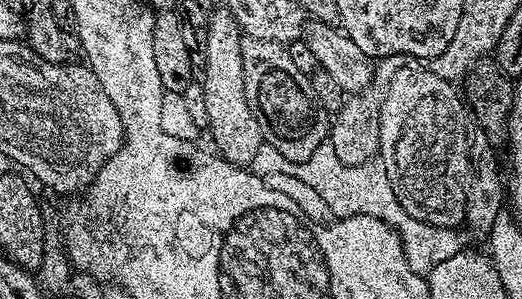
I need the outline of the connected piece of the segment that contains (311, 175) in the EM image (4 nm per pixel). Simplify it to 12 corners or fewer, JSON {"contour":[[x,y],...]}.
{"contour":[[329,141],[302,162],[263,142],[248,169],[296,176],[338,220],[399,206],[381,165],[344,164]]}

